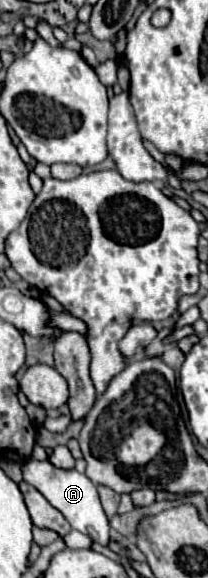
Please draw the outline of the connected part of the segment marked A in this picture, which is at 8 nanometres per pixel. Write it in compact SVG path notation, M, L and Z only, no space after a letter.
M28 459L22 465L22 473L24 473L24 481L34 485L48 499L48 503L68 519L72 529L86 533L88 537L92 537L92 541L96 541L100 545L108 545L110 523L100 505L96 485L84 473L78 473L76 469L68 469L68 471L58 469L50 461L34 461L34 459Z

